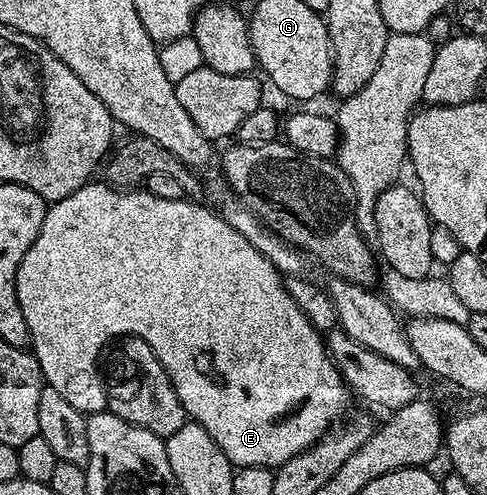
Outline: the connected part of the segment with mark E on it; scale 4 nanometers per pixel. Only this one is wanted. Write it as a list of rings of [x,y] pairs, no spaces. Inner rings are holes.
[[[91,182],[85,184],[76,194],[68,194],[68,198],[53,201],[47,207],[44,226],[40,226],[40,234],[36,234],[36,242],[24,254],[24,258],[18,267],[16,274],[16,290],[20,310],[24,310],[24,322],[28,322],[30,331],[30,348],[42,371],[43,381],[49,387],[60,390],[76,410],[85,413],[88,406],[94,400],[94,388],[90,383],[94,380],[94,367],[99,367],[100,357],[104,349],[111,343],[112,338],[123,336],[139,336],[156,354],[156,358],[164,366],[172,386],[176,390],[176,398],[184,406],[189,419],[193,423],[204,426],[208,434],[212,434],[212,442],[224,450],[224,454],[230,463],[238,468],[251,468],[260,466],[277,470],[287,464],[298,454],[317,444],[326,435],[332,422],[349,406],[352,401],[352,393],[342,381],[338,373],[338,367],[334,365],[330,357],[330,349],[326,347],[323,333],[314,328],[309,318],[296,306],[296,302],[288,294],[283,273],[244,234],[240,234],[228,222],[222,219],[217,211],[209,212],[198,204],[189,204],[186,198],[169,200],[168,198],[156,198],[151,192],[145,190],[123,190],[109,183]]]

